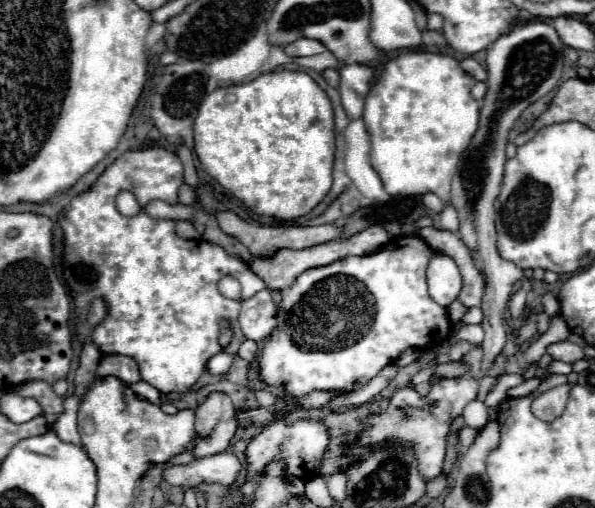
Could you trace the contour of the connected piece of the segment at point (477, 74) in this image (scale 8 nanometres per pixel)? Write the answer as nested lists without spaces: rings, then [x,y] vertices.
[[[465,57],[465,59],[461,61],[461,69],[463,69],[467,75],[471,75],[473,79],[477,79],[477,81],[485,81],[485,69],[483,69],[477,61],[473,61],[471,57]]]

